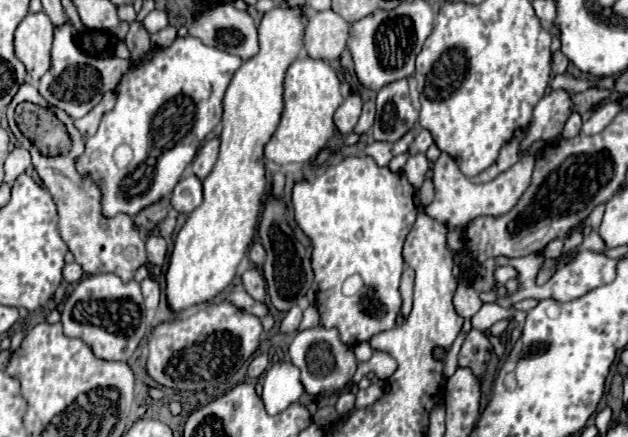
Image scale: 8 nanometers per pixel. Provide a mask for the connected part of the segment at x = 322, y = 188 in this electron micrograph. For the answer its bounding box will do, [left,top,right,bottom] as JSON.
[292,155,420,345]

